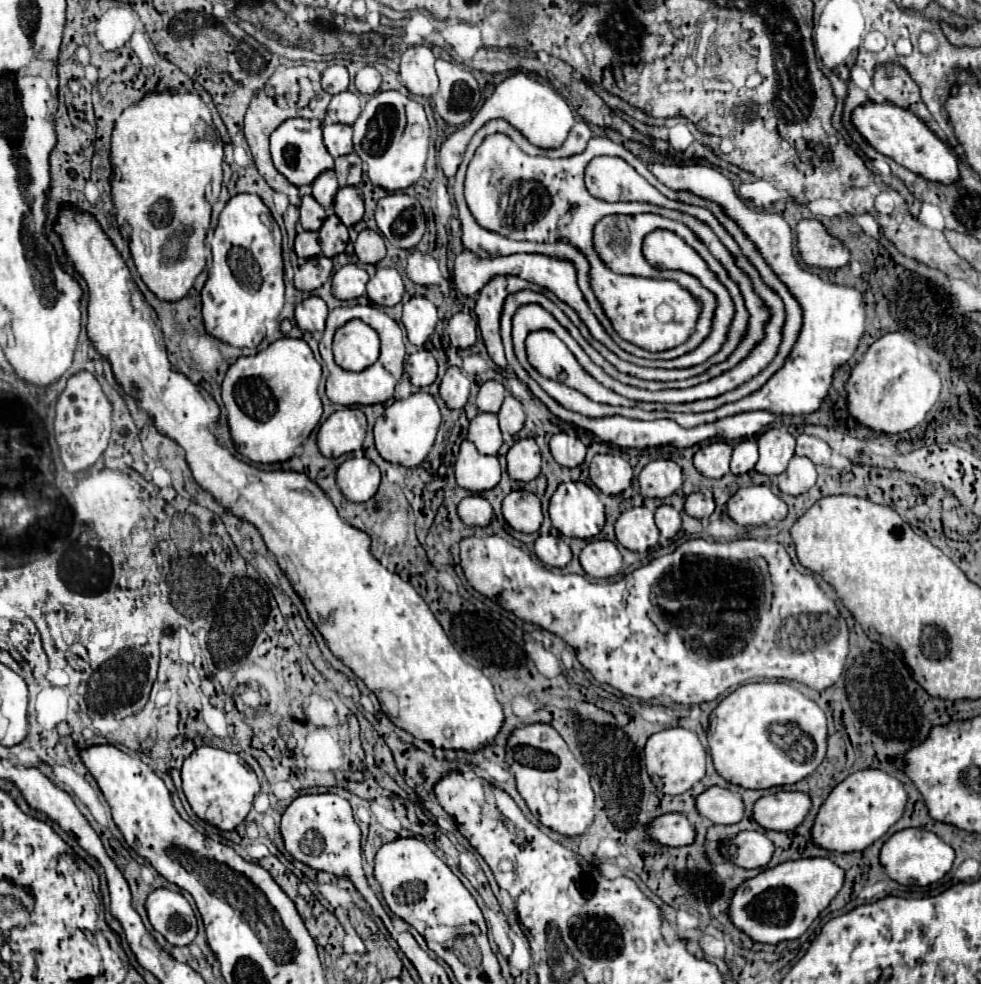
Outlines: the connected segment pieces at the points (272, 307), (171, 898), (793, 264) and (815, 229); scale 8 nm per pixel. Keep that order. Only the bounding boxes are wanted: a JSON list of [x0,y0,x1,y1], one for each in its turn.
[[202,194,284,348],[146,888,198,946],[512,162,866,428],[796,220,850,270]]

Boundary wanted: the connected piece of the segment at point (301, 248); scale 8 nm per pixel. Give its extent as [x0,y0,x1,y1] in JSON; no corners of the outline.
[296,232,320,258]

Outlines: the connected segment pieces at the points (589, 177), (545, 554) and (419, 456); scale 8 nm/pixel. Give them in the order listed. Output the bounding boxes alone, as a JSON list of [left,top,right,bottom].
[[584,156,716,224],[534,536,572,568],[374,392,442,466]]

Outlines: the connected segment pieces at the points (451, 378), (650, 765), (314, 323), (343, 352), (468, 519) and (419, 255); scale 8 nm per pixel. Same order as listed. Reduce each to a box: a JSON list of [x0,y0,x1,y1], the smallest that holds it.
[[440,366,470,408],[644,728,706,794],[296,296,328,334],[334,320,380,372],[458,496,494,528],[406,250,442,286]]

